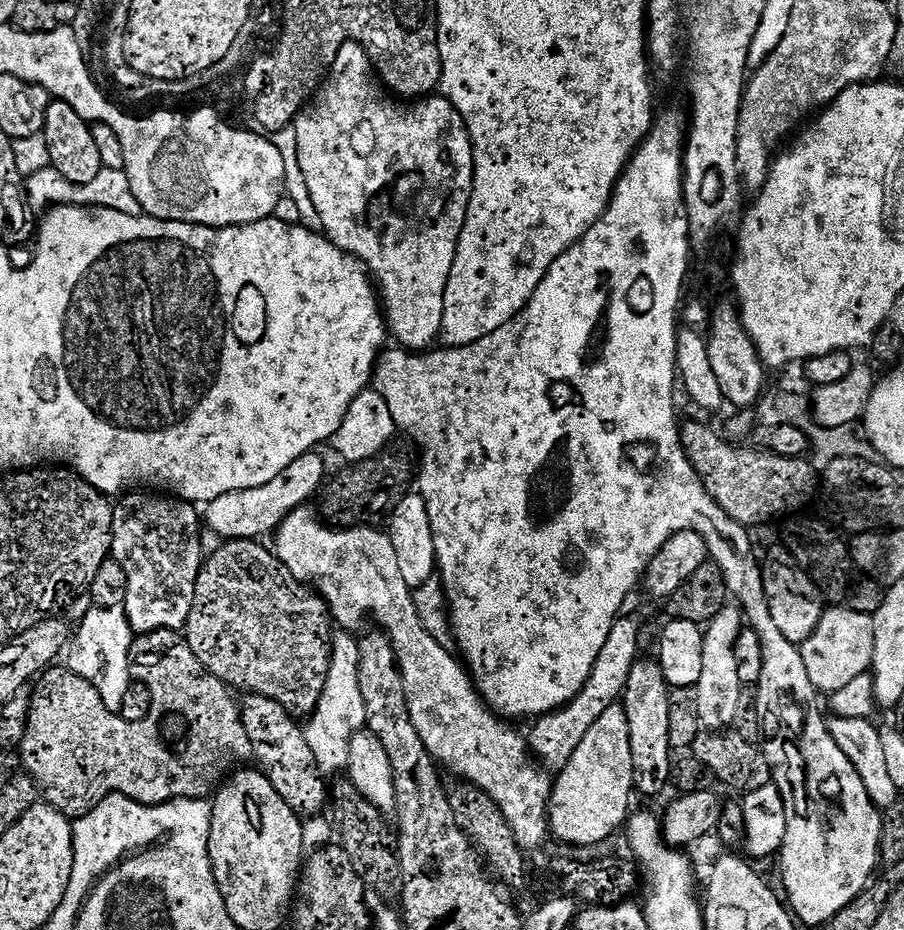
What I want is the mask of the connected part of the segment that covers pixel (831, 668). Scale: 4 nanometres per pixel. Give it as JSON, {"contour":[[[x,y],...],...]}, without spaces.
{"contour":[[[832,606],[824,613],[819,631],[812,638],[810,647],[804,652],[806,674],[810,674],[810,682],[814,682],[816,691],[831,694],[851,688],[869,675],[874,664],[874,636],[864,632],[865,617],[844,606]]]}

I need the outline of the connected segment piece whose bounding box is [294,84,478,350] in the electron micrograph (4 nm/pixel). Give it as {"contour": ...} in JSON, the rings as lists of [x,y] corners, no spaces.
{"contour":[[[340,84],[340,88],[336,88],[336,100],[332,100],[332,108],[328,108],[328,112],[324,112],[324,116],[320,116],[320,120],[316,120],[316,124],[308,124],[308,128],[304,128],[304,132],[294,132],[294,140],[300,143],[300,148],[304,153],[301,154],[298,168],[304,172],[308,186],[310,188],[310,196],[313,198],[314,206],[317,207],[318,214],[324,223],[323,231],[329,240],[336,244],[349,256],[356,257],[369,273],[374,277],[375,283],[378,285],[379,295],[382,297],[383,305],[386,307],[386,322],[396,334],[402,343],[412,350],[431,349],[436,339],[440,336],[440,331],[445,331],[446,316],[444,320],[444,299],[448,296],[448,283],[452,280],[452,271],[456,268],[456,255],[460,252],[460,239],[464,236],[464,227],[468,224],[468,207],[472,204],[472,187],[475,186],[476,180],[478,184],[478,173],[476,170],[476,153],[471,136],[464,123],[463,116],[457,112],[455,106],[451,102],[443,102],[444,104],[428,104],[432,102],[420,102],[424,104],[416,104],[413,108],[403,108],[400,104],[395,104],[390,98],[382,99],[382,107],[384,114],[382,118],[372,122],[380,122],[378,128],[374,128],[368,138],[366,132],[362,128],[362,120],[364,120],[364,110],[366,110],[366,99],[360,100],[360,96],[352,96],[352,88],[344,88],[344,84]]]}

